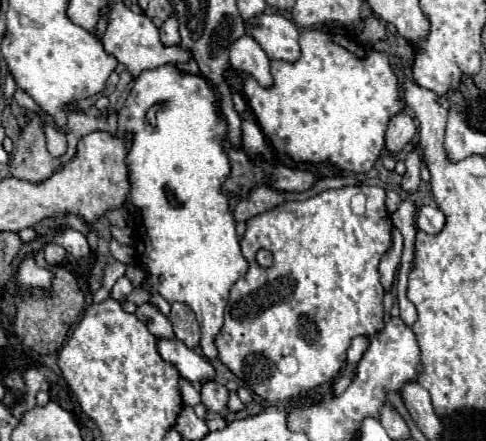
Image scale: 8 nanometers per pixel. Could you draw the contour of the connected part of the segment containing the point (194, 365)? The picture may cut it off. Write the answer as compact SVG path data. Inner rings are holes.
M157 338L157 352L161 358L177 368L177 372L189 382L203 382L215 376L209 360L201 358L195 350L189 350L177 338Z

